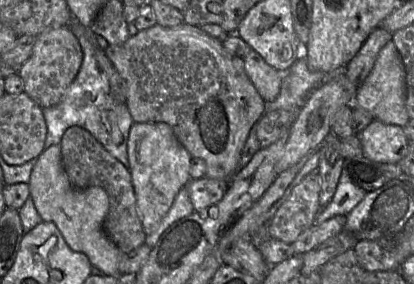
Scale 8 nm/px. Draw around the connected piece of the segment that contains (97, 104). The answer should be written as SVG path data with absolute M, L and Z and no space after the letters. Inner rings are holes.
M76 21L70 22L68 27L81 46L83 59L75 79L61 101L52 107L42 109L47 127L44 148L58 145L66 129L71 126L79 126L90 132L112 157L127 167L125 142L128 142L129 131L134 121L126 103L118 102L112 96L109 81L99 69L95 59L95 46L87 33L87 28ZM113 127L117 127L122 134L120 144L115 144L111 140Z

